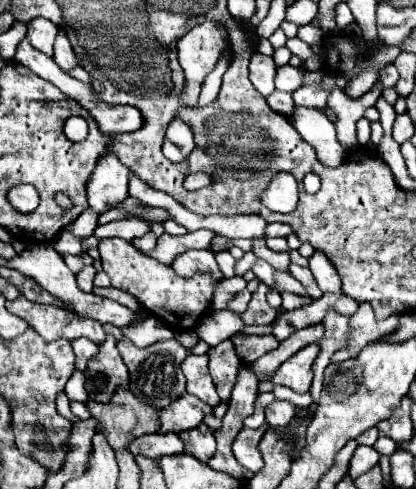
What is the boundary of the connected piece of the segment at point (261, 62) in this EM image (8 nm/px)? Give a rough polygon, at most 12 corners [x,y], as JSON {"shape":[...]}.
{"shape":[[253,53],[249,79],[269,97],[275,91],[275,61]]}

